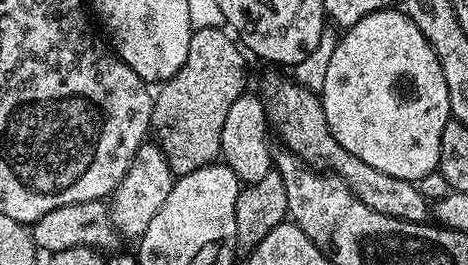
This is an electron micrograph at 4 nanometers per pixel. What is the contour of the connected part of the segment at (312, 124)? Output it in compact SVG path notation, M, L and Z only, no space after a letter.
M270 76L262 84L260 96L265 101L266 118L271 129L278 131L285 147L295 156L305 160L307 165L329 170L345 182L350 191L364 202L364 206L372 206L376 214L384 214L392 218L400 218L417 224L427 223L432 208L419 185L412 180L392 178L392 174L384 174L384 170L376 170L376 166L368 166L368 162L360 162L356 154L348 154L340 142L330 132L328 122L324 118L321 99L314 96L302 84L289 80L286 76Z

